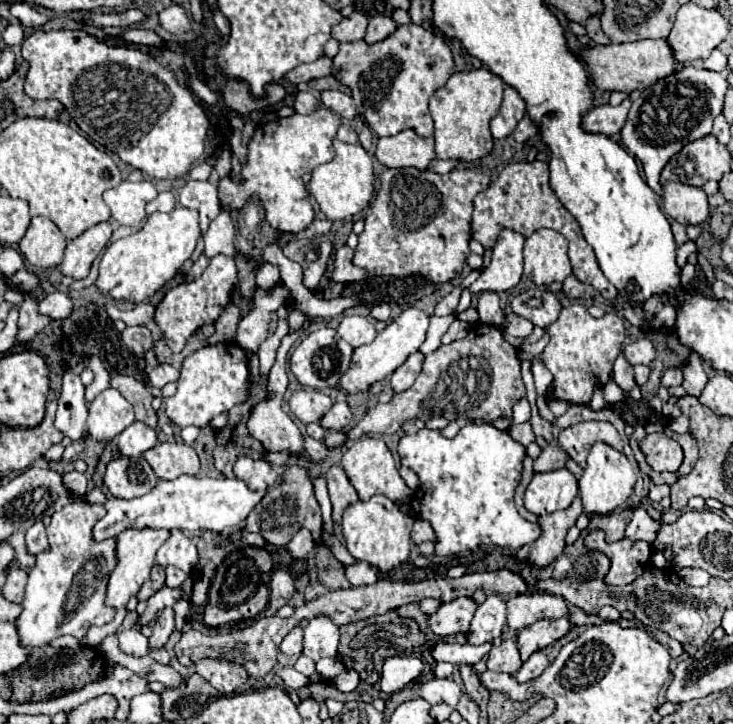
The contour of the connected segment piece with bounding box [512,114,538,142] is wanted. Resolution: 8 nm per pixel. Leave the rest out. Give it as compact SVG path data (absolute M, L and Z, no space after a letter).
M526 114L520 122L518 122L518 126L516 126L516 130L514 130L514 140L518 140L518 142L526 142L530 136L534 136L538 132L538 124L536 122L532 122L530 120L530 116Z

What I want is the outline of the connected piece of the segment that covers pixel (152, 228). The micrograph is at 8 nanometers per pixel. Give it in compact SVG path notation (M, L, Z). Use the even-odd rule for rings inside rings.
M176 208L170 214L146 213L146 220L138 226L122 226L110 216L112 244L106 248L100 260L100 270L96 278L96 288L100 294L114 300L140 304L158 288L162 288L168 280L172 280L182 262L192 256L196 240L200 238L198 212L190 212L190 208Z

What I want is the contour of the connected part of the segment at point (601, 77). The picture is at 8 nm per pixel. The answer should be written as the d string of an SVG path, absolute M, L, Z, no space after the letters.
M636 40L628 44L608 44L608 46L596 44L594 48L584 48L578 58L588 68L594 84L600 90L608 90L608 92L618 90L626 94L634 90L644 90L650 84L654 84L654 80L668 76L678 68L678 62L674 60L674 52L670 52L666 40Z

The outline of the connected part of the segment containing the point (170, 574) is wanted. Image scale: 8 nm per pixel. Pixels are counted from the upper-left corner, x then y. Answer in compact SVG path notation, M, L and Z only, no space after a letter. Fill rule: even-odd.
M166 566L166 586L176 588L178 584L182 584L182 580L186 580L186 572L174 566Z

